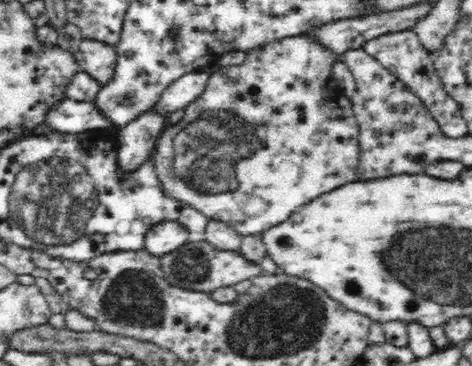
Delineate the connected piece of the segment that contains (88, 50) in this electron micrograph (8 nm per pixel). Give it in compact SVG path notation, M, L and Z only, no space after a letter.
M83 40L80 49L73 55L78 69L90 75L99 85L106 85L112 79L117 62L115 47L93 40Z

